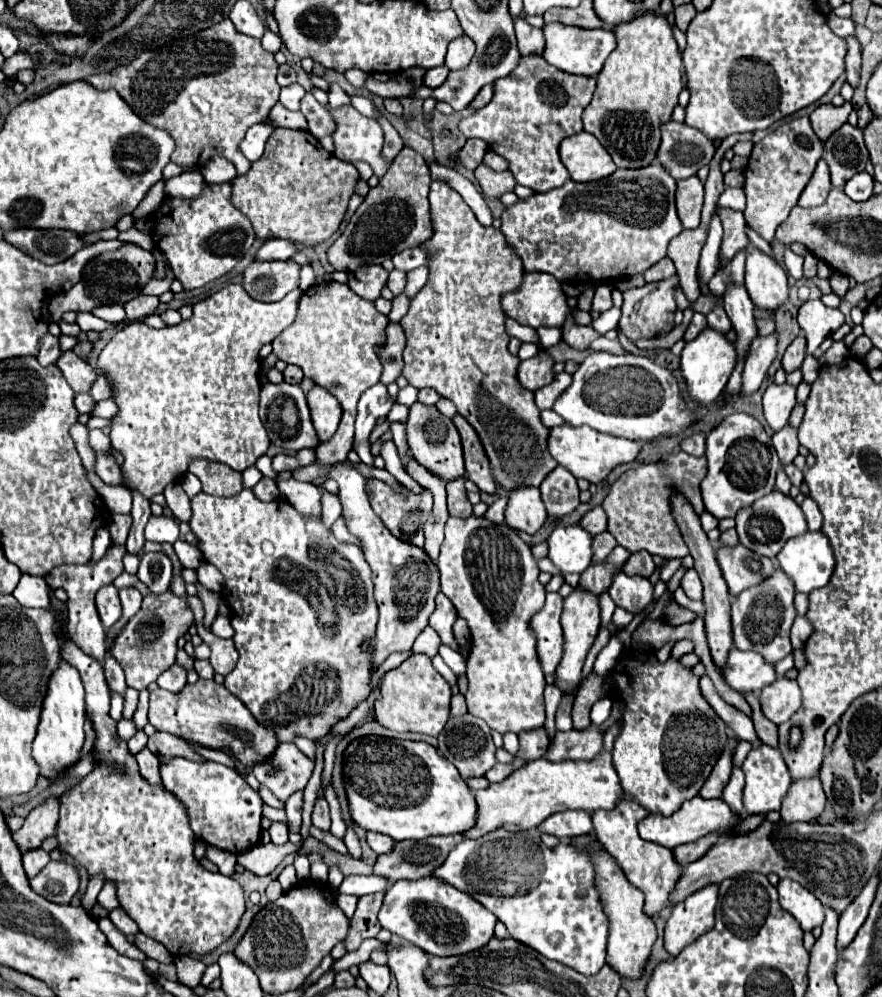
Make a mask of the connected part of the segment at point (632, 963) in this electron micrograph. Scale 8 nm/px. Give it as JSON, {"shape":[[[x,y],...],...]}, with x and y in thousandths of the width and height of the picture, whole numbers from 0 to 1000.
{"shape":[[[672,837],[666,839],[656,839],[647,843],[647,849],[661,857],[666,857],[672,865],[675,871],[675,889],[681,897],[681,905],[684,905],[684,913],[690,921],[690,939],[688,939],[688,967],[695,969],[704,979],[711,981],[724,981],[731,969],[731,963],[736,961],[738,949],[745,941],[745,933],[740,927],[740,921],[734,919],[729,915],[729,897],[724,891],[720,891],[711,879],[706,877],[706,873],[700,869],[697,861],[679,851],[679,853],[670,853],[672,849],[677,849],[679,843]]]}

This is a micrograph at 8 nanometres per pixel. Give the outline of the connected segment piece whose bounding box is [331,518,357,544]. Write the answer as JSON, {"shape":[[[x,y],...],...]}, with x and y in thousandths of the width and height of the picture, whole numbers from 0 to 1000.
{"shape":[[[384,520],[384,522],[375,528],[375,532],[378,532],[378,536],[380,536],[384,542],[391,542],[391,544],[400,544],[400,546],[405,546],[405,542],[393,534],[389,520]]]}

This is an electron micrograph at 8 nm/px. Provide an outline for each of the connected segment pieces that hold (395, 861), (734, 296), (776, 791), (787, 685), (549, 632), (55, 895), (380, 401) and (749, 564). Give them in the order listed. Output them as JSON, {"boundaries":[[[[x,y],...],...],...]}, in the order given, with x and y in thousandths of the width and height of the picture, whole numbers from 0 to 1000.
{"boundaries":[[[[516,839],[480,841],[480,845],[450,845],[443,857],[427,859],[423,877],[434,879],[441,885],[452,881],[475,883],[489,879],[505,865],[516,847]]],[[[827,287],[820,295],[822,301],[822,313],[831,325],[831,331],[836,335],[831,347],[836,351],[836,361],[845,357],[851,343],[858,339],[858,325],[854,317],[854,303],[845,291],[845,287]]],[[[863,746],[854,750],[845,764],[845,790],[842,808],[849,816],[870,816],[885,810],[885,800],[892,796],[897,778],[885,760],[885,754],[876,748]]],[[[881,680],[863,694],[863,712],[881,728],[892,724],[908,708],[908,692],[904,682]]],[[[622,594],[618,608],[602,620],[602,630],[609,640],[611,666],[618,678],[627,676],[636,656],[638,656],[638,636],[634,628],[634,618],[638,612],[638,600],[632,594]]],[[[56,865],[40,881],[33,881],[33,889],[56,905],[78,907],[90,891],[90,877],[76,865]]],[[[425,385],[418,391],[412,393],[407,399],[407,415],[402,423],[402,441],[400,441],[400,451],[407,455],[407,459],[414,465],[423,467],[423,457],[421,457],[421,443],[418,437],[425,429],[427,419],[437,419],[446,407],[446,401],[439,395],[439,389],[434,385]]],[[[840,546],[831,550],[824,550],[824,548],[815,550],[813,564],[820,572],[820,580],[824,582],[827,596],[831,600],[847,590],[858,588],[861,584],[872,580],[879,572],[879,566],[874,560],[861,558]]]]}

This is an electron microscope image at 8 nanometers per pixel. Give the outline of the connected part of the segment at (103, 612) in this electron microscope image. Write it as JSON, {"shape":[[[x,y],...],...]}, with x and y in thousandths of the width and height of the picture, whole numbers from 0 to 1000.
{"shape":[[[128,586],[117,588],[112,592],[112,596],[108,598],[108,604],[110,604],[110,614],[112,614],[112,620],[115,620],[117,628],[126,630],[135,622],[135,616],[139,616],[133,590]]]}

